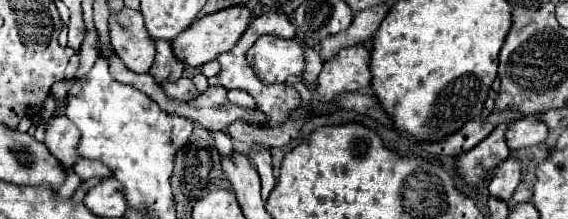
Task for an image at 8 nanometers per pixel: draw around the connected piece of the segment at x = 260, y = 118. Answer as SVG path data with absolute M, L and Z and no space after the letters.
M98 39L98 45L96 45L96 47L98 47L100 55L108 59L110 75L112 75L116 81L126 83L126 85L132 85L134 89L146 93L146 95L148 95L152 101L156 101L166 113L182 115L182 117L186 117L186 119L190 119L190 121L206 127L208 131L224 131L224 129L226 129L230 123L234 123L234 121L244 121L244 123L250 123L250 125L256 125L256 127L266 127L266 125L268 125L268 117L266 117L262 111L258 111L258 109L244 111L244 109L238 109L236 105L232 105L232 103L228 101L228 97L226 97L226 89L224 89L224 87L208 87L208 89L206 89L204 93L200 93L198 99L194 99L194 101L178 101L178 99L168 97L168 95L162 91L162 87L156 85L156 81L154 81L154 77L150 77L150 73L136 75L136 73L132 73L130 69L126 69L126 65L122 65L122 61L120 61L116 55L112 55L112 51L110 51L112 47L106 45L104 41Z

